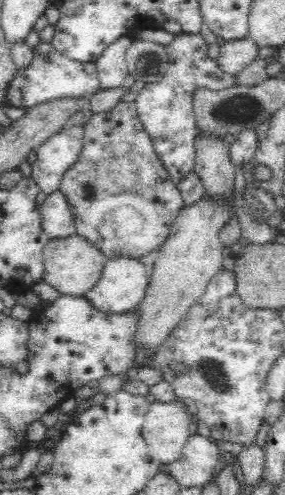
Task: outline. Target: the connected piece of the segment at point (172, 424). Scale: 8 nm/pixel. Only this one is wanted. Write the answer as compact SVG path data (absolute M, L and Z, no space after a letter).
M149 398L144 418L141 434L147 444L149 455L161 464L170 464L175 461L181 455L183 446L190 437L191 412L184 410L183 405L178 400L162 402Z

